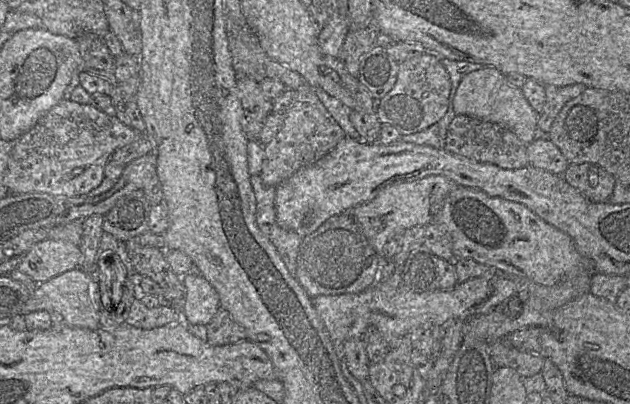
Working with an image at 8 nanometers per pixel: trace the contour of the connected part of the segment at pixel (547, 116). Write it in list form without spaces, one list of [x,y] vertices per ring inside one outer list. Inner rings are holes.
[[[577,83],[567,86],[544,85],[546,101],[543,111],[539,114],[537,128],[549,133],[557,115],[570,100],[587,89],[584,84]]]

